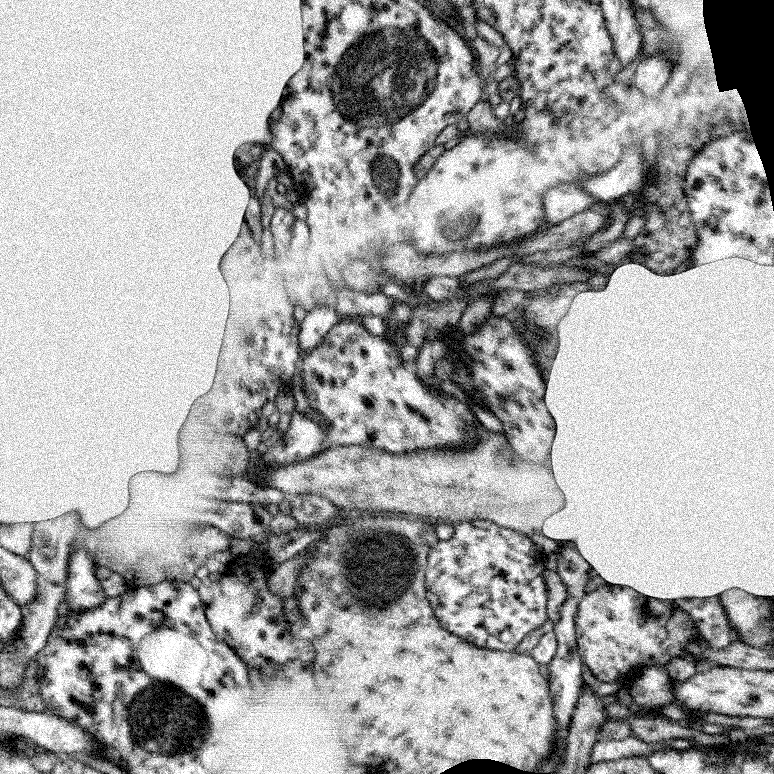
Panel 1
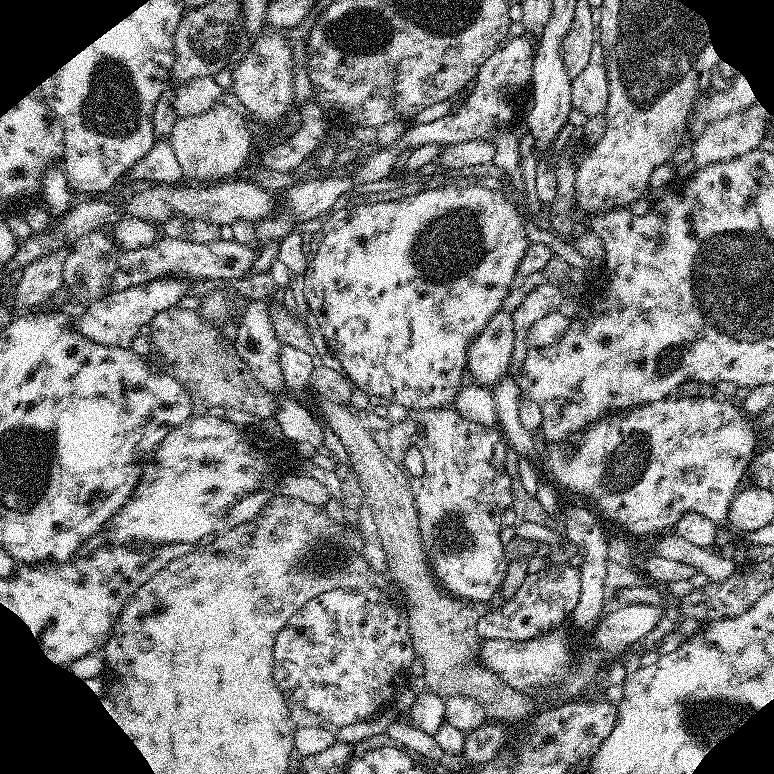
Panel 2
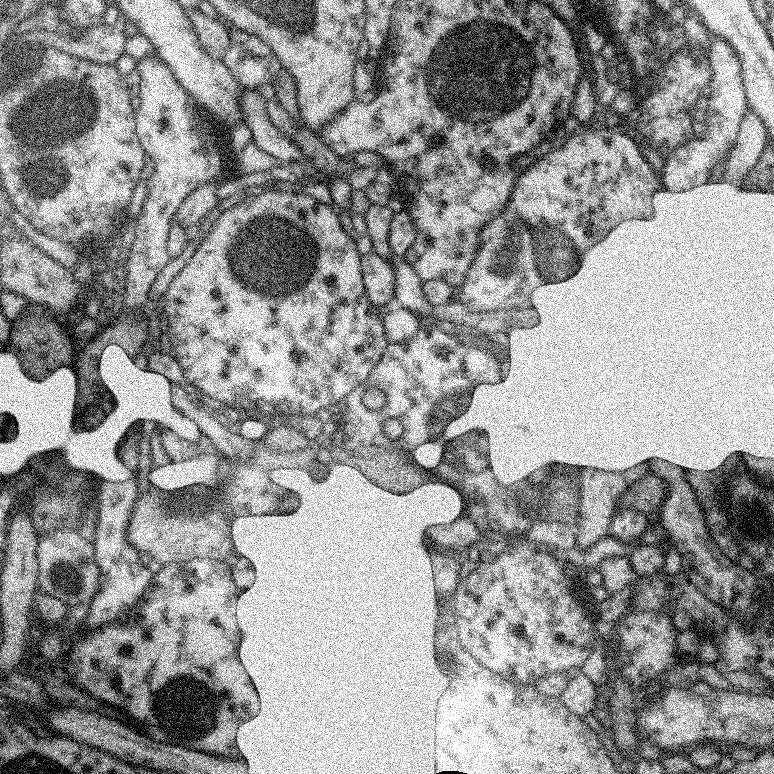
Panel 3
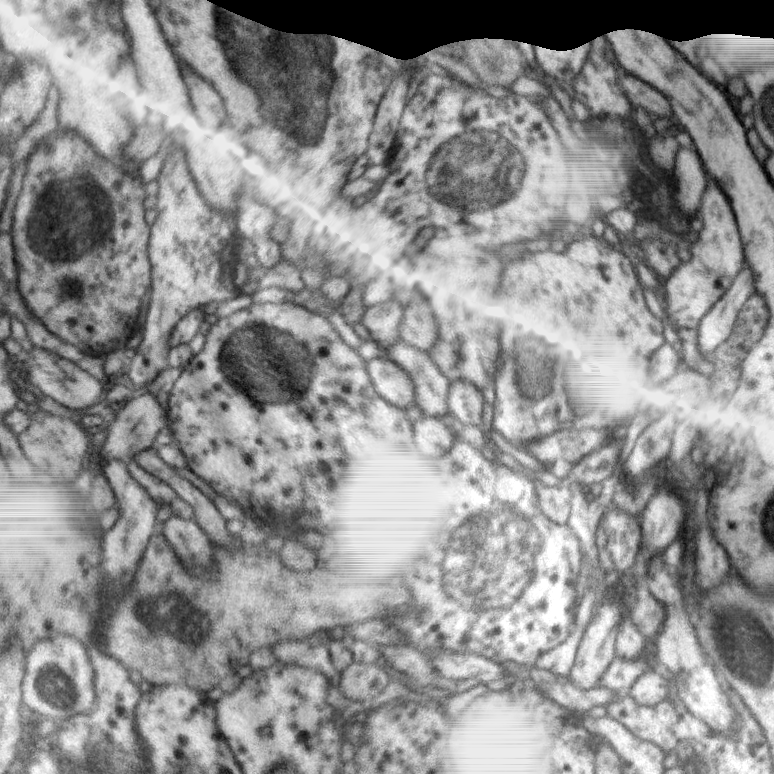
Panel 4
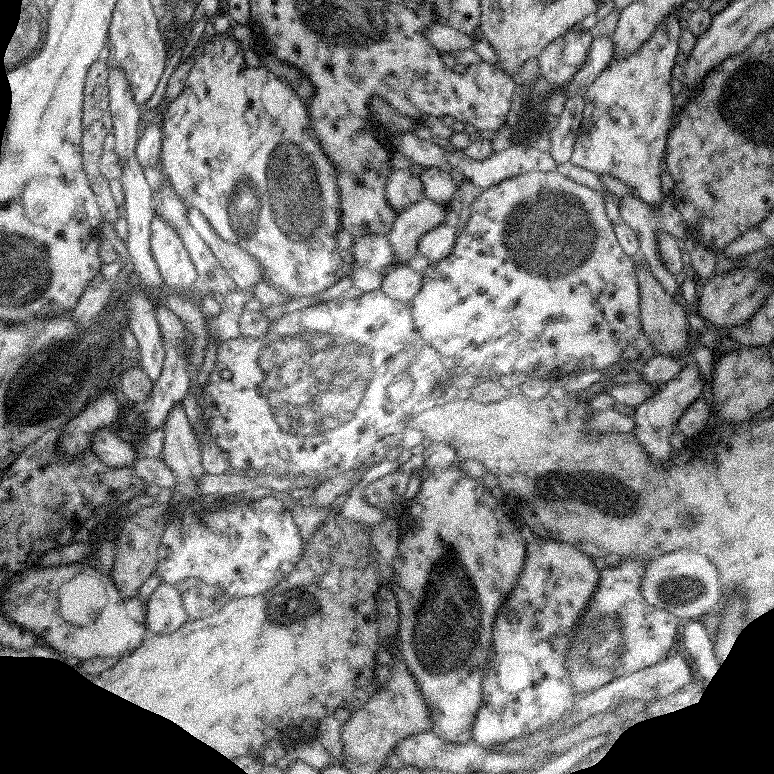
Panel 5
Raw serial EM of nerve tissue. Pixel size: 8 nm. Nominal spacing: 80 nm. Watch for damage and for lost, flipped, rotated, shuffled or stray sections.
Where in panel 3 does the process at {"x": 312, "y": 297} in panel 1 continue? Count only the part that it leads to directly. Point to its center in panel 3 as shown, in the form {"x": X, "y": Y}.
{"x": 379, "y": 276}

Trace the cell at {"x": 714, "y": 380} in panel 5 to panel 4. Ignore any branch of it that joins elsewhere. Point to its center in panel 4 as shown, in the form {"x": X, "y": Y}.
{"x": 56, "y": 445}

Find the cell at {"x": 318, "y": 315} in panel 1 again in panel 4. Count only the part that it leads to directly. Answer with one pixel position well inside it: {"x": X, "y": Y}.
{"x": 433, "y": 437}

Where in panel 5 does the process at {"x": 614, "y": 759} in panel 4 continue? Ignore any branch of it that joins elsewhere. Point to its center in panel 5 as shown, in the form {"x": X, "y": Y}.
{"x": 136, "y": 547}

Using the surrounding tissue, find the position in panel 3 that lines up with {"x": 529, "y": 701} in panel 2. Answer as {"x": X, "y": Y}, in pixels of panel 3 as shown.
{"x": 662, "y": 482}

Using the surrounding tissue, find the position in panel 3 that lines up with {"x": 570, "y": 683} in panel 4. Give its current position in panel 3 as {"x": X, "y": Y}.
{"x": 569, "y": 555}

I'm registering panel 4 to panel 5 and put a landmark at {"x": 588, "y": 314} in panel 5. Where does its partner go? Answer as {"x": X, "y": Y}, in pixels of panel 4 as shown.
{"x": 218, "y": 430}

